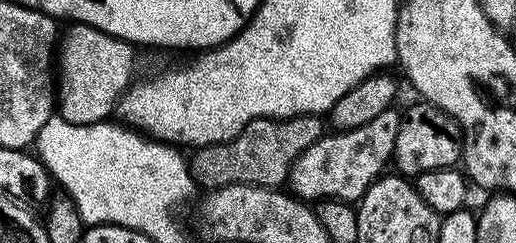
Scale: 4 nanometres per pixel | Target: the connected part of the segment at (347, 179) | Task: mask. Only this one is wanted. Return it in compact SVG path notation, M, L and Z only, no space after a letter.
M395 108L370 115L367 122L356 129L347 128L344 132L335 132L320 136L313 146L304 150L291 167L289 192L304 202L321 200L344 200L346 204L355 204L371 185L370 177L358 180L358 166L381 166L394 155L397 130L400 128L402 115Z

